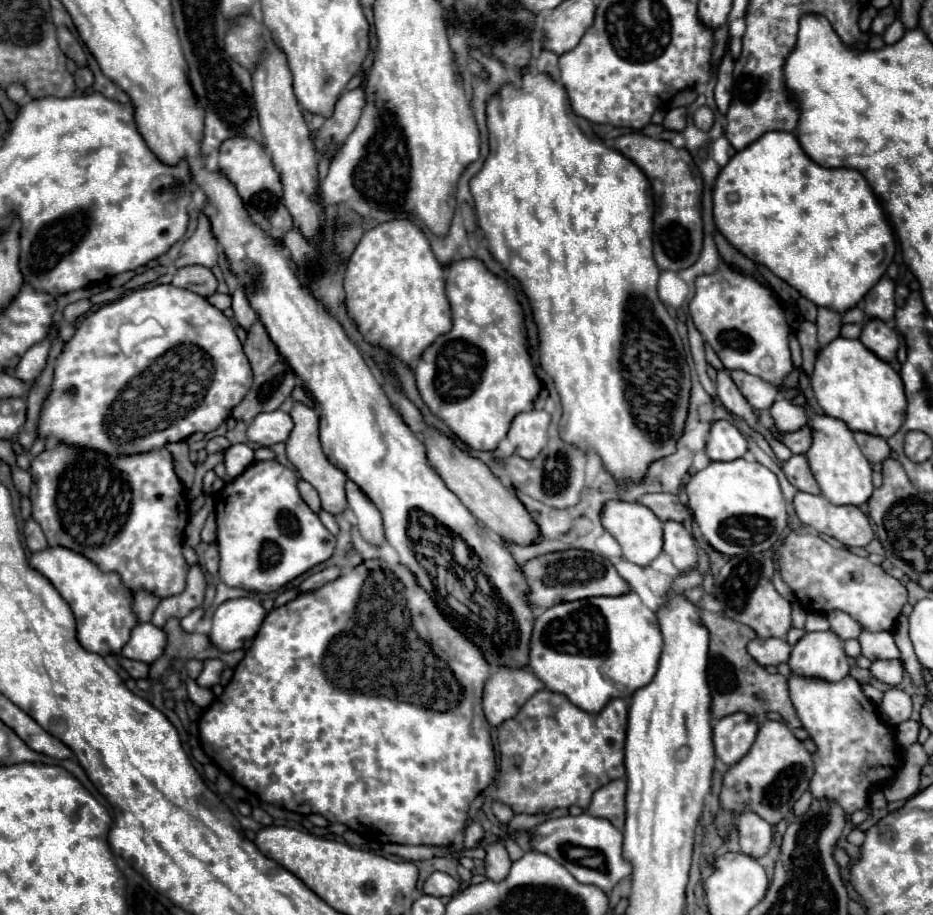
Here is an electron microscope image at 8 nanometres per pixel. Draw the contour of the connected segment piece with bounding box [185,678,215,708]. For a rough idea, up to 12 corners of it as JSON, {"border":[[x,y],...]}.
{"border":[[191,678],[185,680],[189,698],[207,708],[213,702],[213,692],[201,688]]}

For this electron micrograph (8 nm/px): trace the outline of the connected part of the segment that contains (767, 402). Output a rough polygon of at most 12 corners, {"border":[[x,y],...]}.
{"border":[[733,370],[733,382],[755,410],[769,408],[779,390],[763,378]]}

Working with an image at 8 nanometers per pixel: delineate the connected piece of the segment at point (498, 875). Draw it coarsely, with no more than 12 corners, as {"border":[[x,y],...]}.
{"border":[[503,842],[485,846],[485,876],[503,880],[511,858]]}

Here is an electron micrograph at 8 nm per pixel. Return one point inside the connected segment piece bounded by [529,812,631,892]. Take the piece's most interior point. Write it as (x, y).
(586, 831)

